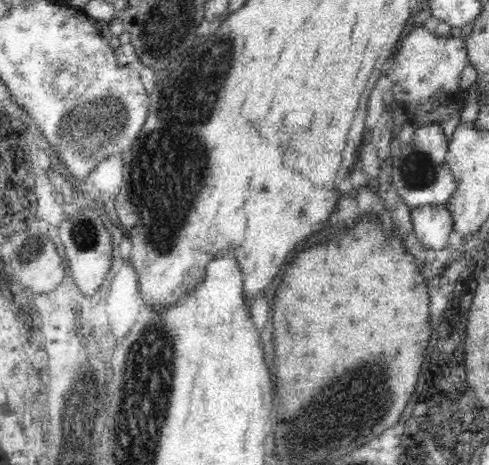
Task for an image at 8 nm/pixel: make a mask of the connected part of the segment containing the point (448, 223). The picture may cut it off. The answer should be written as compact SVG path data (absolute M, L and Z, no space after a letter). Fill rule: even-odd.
M446 206L412 209L413 231L424 248L438 251L449 247L453 217Z

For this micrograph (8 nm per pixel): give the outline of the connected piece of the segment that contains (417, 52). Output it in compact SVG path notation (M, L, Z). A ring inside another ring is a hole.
M424 25L414 27L406 37L399 41L394 53L393 65L384 73L393 82L394 100L404 107L404 116L410 123L422 125L440 125L446 122L451 114L460 112L467 104L467 90L460 86L460 74L469 61L465 41L461 37L440 37L432 34ZM464 91L464 100L458 104L454 96Z

